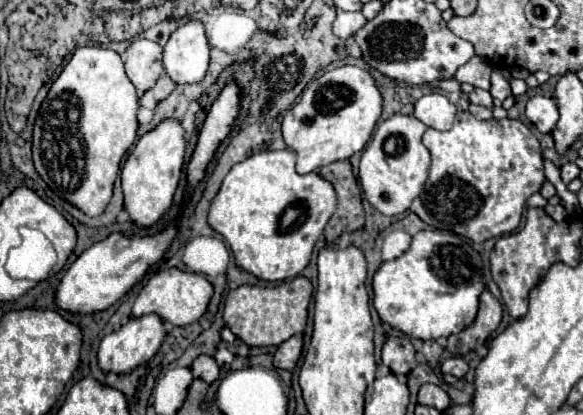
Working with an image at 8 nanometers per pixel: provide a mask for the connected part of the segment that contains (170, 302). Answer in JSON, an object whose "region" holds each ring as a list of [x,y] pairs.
{"region":[[[169,268],[149,278],[149,282],[143,286],[143,290],[139,292],[133,304],[131,318],[141,318],[145,314],[157,314],[163,322],[169,322],[173,326],[187,326],[187,324],[197,322],[205,314],[211,294],[213,294],[213,288],[203,274]]]}

